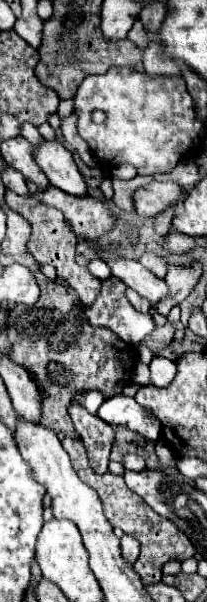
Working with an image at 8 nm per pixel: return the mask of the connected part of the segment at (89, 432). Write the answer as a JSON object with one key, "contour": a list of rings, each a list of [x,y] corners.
{"contour":[[[69,405],[67,413],[71,415],[75,429],[81,435],[91,469],[97,471],[99,475],[103,475],[108,470],[109,451],[111,451],[111,443],[115,439],[113,427],[103,423],[97,415],[91,415],[81,405]]]}

